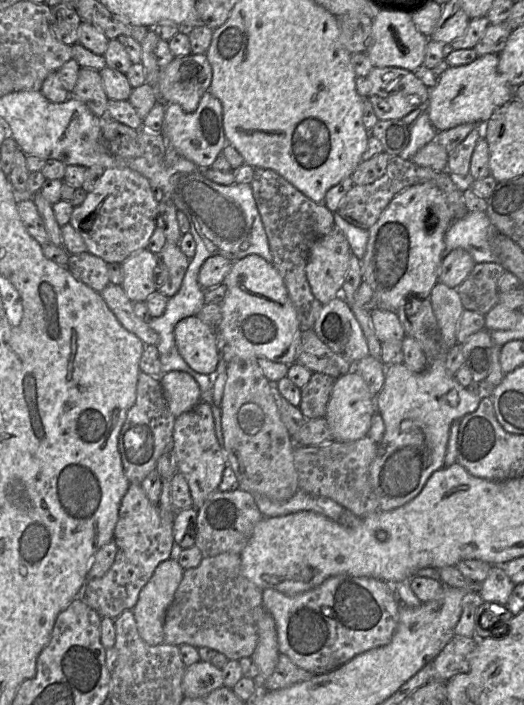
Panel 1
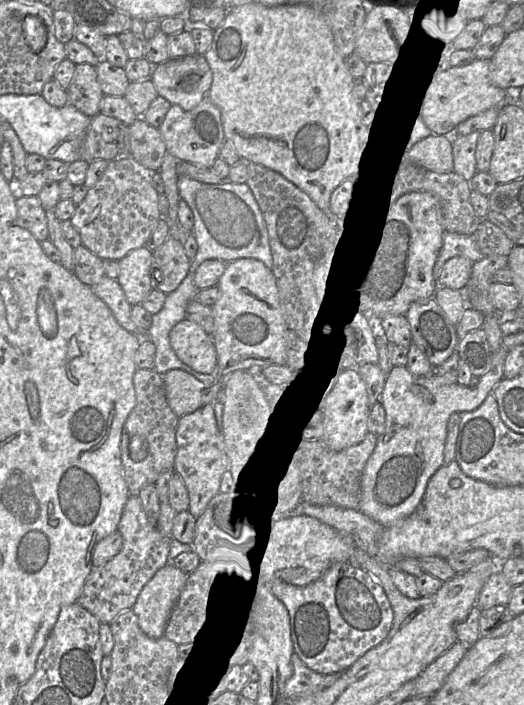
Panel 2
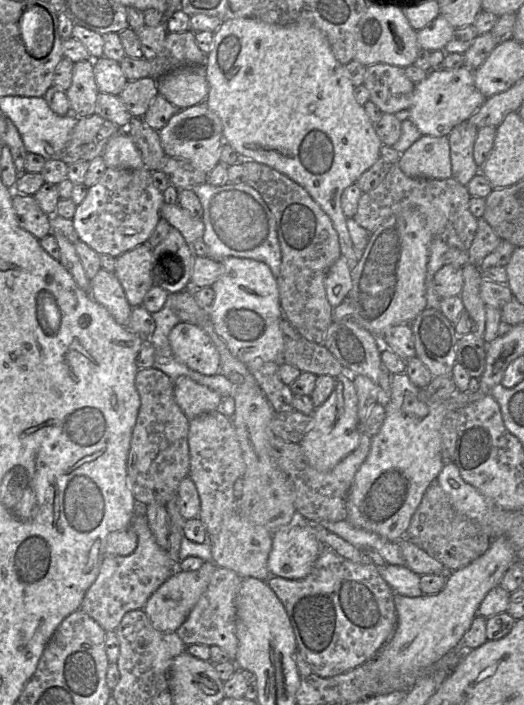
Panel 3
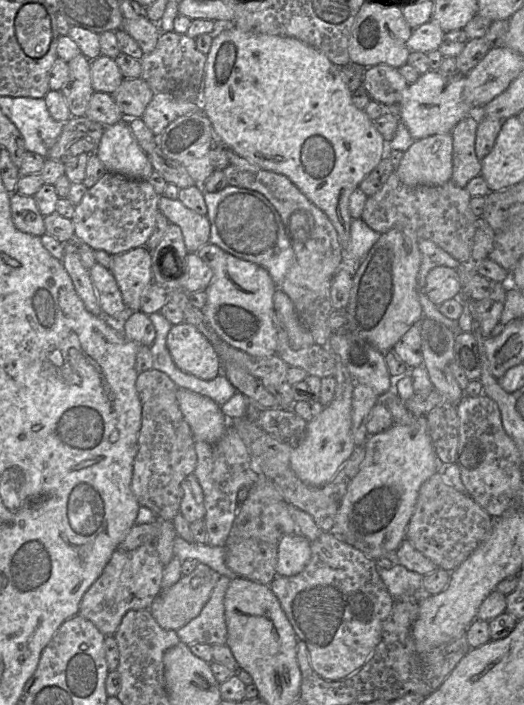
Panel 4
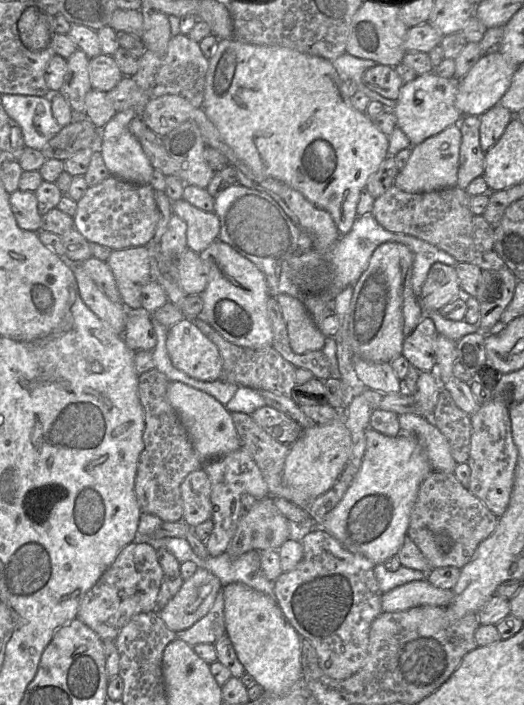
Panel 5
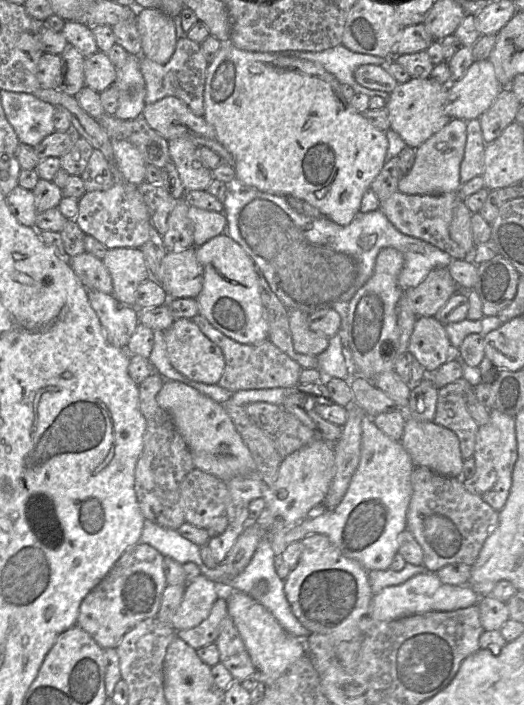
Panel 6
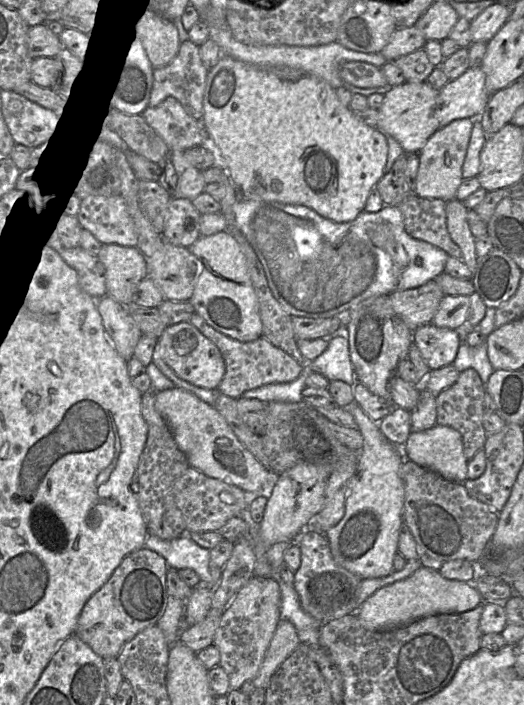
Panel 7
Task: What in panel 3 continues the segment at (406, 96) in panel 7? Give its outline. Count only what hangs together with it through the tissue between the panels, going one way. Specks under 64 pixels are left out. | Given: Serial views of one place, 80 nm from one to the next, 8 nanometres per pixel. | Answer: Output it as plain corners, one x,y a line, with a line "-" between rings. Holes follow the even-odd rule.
461,67
456,70
430,71
428,76
415,85
409,119
422,135
448,136
452,129
467,121
486,101
475,85
475,70

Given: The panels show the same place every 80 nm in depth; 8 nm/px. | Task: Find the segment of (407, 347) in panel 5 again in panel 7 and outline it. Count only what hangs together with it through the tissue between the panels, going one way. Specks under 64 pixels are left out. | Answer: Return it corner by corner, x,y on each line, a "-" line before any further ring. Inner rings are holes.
432,323
413,331
412,342
430,370
453,364
461,344
455,330
437,327

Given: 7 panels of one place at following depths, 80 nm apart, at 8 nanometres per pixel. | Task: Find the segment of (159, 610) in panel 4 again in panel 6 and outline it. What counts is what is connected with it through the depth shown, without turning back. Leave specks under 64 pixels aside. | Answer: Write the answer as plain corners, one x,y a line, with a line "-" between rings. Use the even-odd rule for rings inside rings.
203,574
186,583
180,606
175,612
171,627
175,631
193,628
204,621
214,604
223,595
223,590
216,582

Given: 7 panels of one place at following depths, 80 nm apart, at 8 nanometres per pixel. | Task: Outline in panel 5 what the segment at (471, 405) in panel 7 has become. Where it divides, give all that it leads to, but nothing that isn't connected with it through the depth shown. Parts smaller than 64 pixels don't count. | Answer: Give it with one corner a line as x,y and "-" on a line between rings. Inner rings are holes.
441,389
430,420
447,438
453,459
459,463
468,460
471,441
470,416
454,402
446,389

